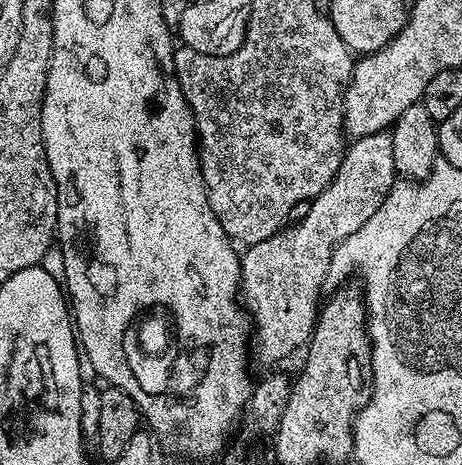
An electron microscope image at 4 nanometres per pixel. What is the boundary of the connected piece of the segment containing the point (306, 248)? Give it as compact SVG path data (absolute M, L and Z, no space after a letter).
M377 131L368 137L360 137L353 140L342 153L342 164L336 173L336 177L328 186L321 191L314 199L310 200L310 208L308 213L304 213L304 217L297 221L291 222L282 230L275 233L272 237L268 237L268 241L260 241L256 245L245 248L241 252L242 261L242 285L240 288L240 302L249 318L252 320L252 343L258 346L258 359L262 363L278 363L281 359L286 359L294 350L305 348L310 342L310 334L314 332L314 322L318 320L318 312L320 310L320 300L323 298L322 286L328 283L330 274L330 262L332 261L332 253L338 244L344 242L348 237L352 237L352 233L356 233L360 229L360 225L364 225L364 221L368 221L368 217L372 217L372 213L376 213L376 209L380 207L382 202L388 197L388 193L394 187L396 182L396 172L394 170L394 158L392 157L392 137L390 131Z

